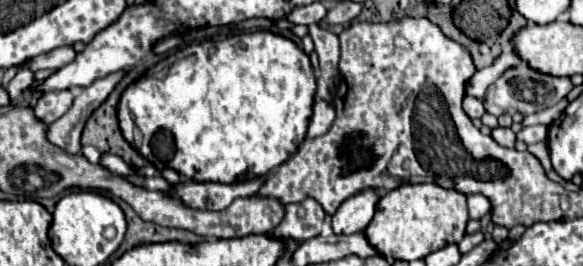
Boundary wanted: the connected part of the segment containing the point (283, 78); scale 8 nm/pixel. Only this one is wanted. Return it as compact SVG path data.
M271 31L234 34L228 38L220 48L214 43L212 49L212 41L204 40L171 53L131 83L119 101L119 127L123 137L133 145L139 135L143 140L139 152L155 162L151 140L159 129L167 129L175 137L175 155L168 166L197 183L239 183L267 175L293 157L307 135L312 116L315 75L305 51L291 39Z

